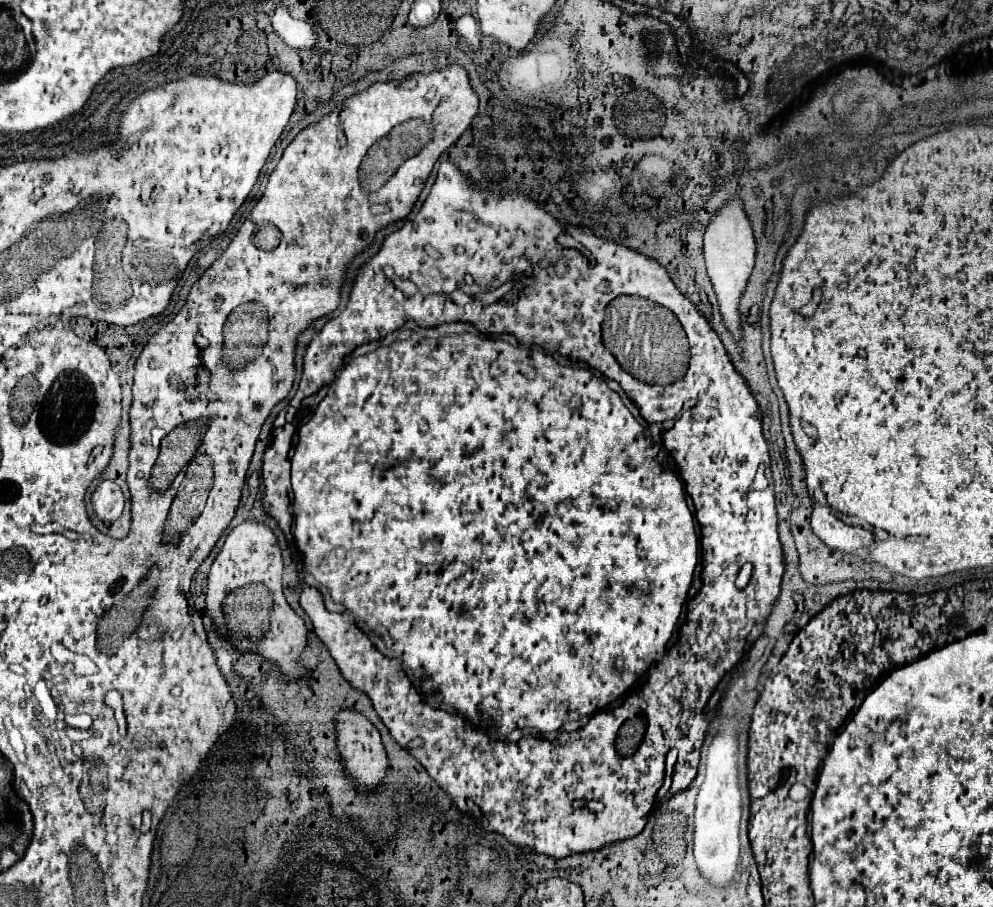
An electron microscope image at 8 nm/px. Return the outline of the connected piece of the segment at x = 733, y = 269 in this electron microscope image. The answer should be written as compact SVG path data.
M739 199L729 201L721 211L717 211L707 227L705 233L705 263L707 263L707 275L711 279L713 291L717 295L719 301L719 311L723 317L723 323L729 331L729 335L733 337L733 341L741 341L741 315L739 315L739 303L741 303L741 295L747 287L747 281L751 277L753 271L753 263L755 263L755 239L753 239L753 231L751 231L751 223L741 207Z

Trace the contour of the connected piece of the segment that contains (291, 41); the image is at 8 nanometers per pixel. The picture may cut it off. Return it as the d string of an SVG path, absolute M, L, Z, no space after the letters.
M273 19L273 29L289 47L295 50L313 49L317 45L317 33L313 31L311 23L303 24L297 19Z

